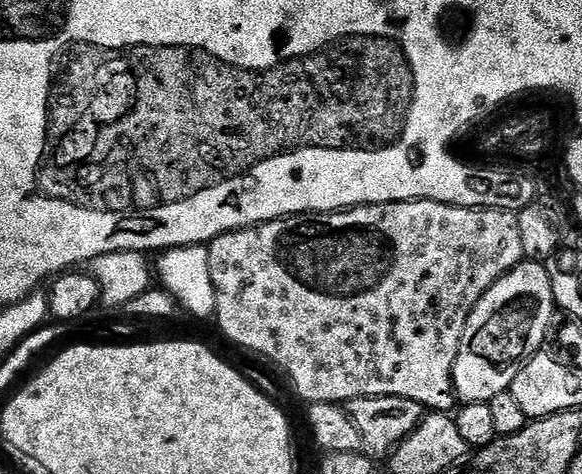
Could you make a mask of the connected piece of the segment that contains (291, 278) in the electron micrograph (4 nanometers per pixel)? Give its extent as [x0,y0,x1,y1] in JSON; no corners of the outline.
[207,200,525,412]

